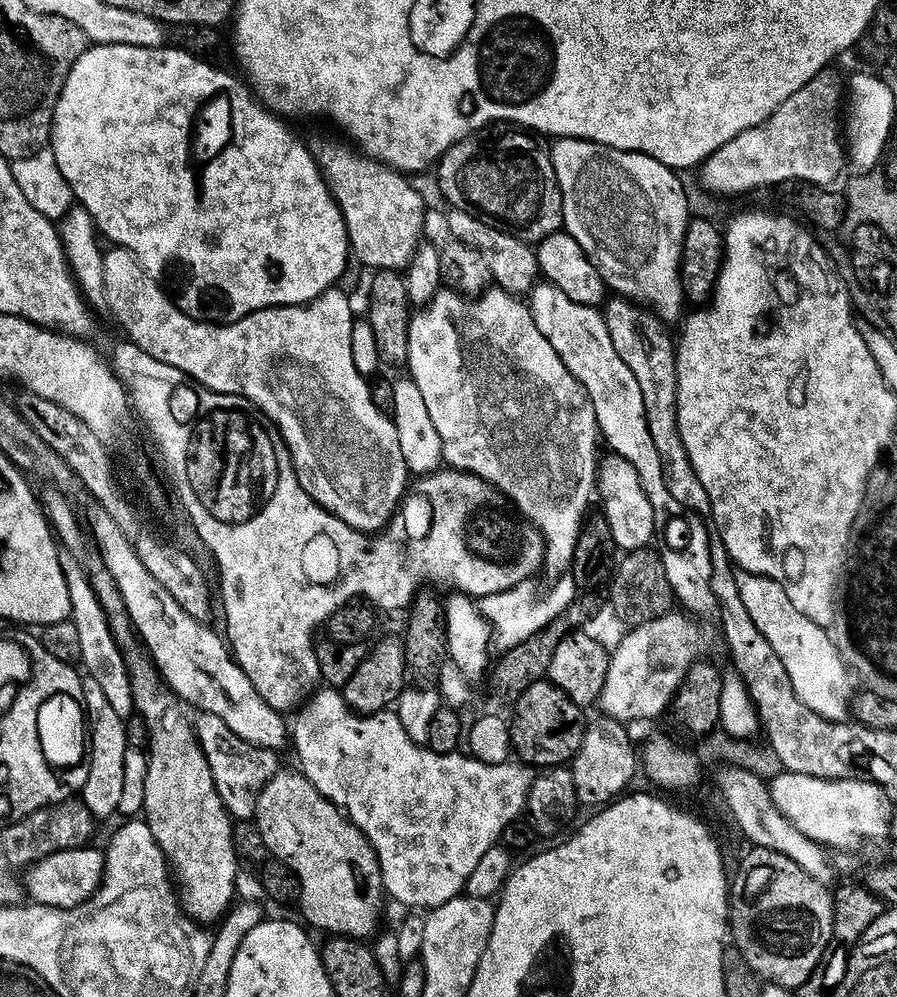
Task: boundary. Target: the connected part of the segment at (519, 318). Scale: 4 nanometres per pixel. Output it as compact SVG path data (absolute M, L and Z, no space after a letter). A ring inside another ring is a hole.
M447 286L441 287L433 294L433 298L425 307L421 307L408 321L410 330L410 346L408 347L408 363L406 372L417 384L423 401L426 402L426 409L430 412L430 422L434 422L434 430L438 430L440 439L440 455L443 463L449 469L457 472L469 472L478 478L482 478L487 484L492 484L502 495L508 497L511 507L527 523L534 525L544 537L544 562L543 571L549 572L552 578L561 573L569 571L576 539L582 527L580 515L588 508L588 503L594 500L594 493L597 491L596 473L598 471L598 451L596 452L596 440L598 442L598 429L596 415L591 410L585 411L584 420L576 411L580 404L576 401L576 395L581 395L580 383L566 370L562 358L546 342L546 337L538 326L534 326L532 311L528 309L527 303L519 295L507 292L499 286L489 286L475 298L469 298Z

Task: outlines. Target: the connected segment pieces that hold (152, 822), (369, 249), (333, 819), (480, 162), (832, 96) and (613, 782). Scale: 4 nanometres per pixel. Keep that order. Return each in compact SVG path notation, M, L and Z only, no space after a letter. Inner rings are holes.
M125 647L123 653L135 711L144 715L144 724L148 727L142 819L150 826L150 834L154 834L168 859L168 867L178 881L187 915L200 922L216 922L228 912L234 900L232 895L236 892L236 844L232 841L234 821L216 793L214 778L200 749L193 721L184 717L181 701L165 686L152 660L137 648Z
M309 139L307 147L340 207L351 255L355 259L357 256L368 270L406 269L422 243L420 235L424 232L424 200L419 190L405 173L371 160L351 143L340 140Z
M279 772L269 776L256 795L254 825L256 824L256 832L260 835L261 842L272 851L269 853L275 859L286 862L286 866L290 866L290 870L294 870L296 877L300 879L298 909L300 908L301 914L314 927L321 928L324 934L339 934L353 938L371 937L380 924L380 911L384 908L386 893L380 863L370 842L341 809L331 804L304 777L303 772Z
M496 122L481 128L476 135L462 138L447 148L435 165L435 172L441 194L452 203L455 211L465 212L490 226L502 228L524 244L535 246L550 234L561 231L564 222L562 194L554 174L552 149L543 135L530 128L507 122Z
M825 70L810 78L802 90L794 90L766 122L758 126L750 126L750 130L742 130L738 138L730 138L726 146L718 146L714 154L704 159L699 165L700 180L712 192L720 196L732 196L735 192L752 192L755 188L764 188L767 184L779 186L788 180L805 180L811 184L821 186L831 185L831 180L836 180L846 168L846 144L842 139L842 105L846 100L846 88L842 83L842 76L833 70Z
M599 718L587 725L582 746L570 761L576 799L581 805L603 806L619 797L632 779L638 776L638 748L632 745L628 732L619 720Z

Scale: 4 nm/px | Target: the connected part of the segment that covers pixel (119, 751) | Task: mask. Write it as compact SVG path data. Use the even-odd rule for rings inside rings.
M85 675L82 683L84 685L84 710L90 721L90 727L86 732L88 736L88 773L78 796L84 801L84 805L90 810L93 818L115 817L121 801L125 755L130 747L128 732L124 729L126 720L114 712L94 678Z

